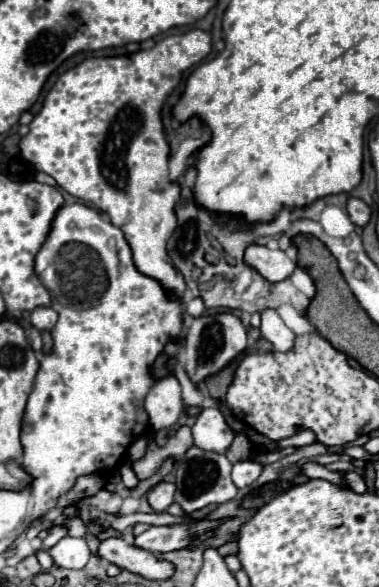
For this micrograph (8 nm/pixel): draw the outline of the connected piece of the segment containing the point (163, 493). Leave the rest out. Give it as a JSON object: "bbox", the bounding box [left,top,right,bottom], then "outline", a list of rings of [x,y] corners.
{"bbox":[148,481,176,513],"outline":[[[162,481],[162,483],[158,483],[158,485],[150,491],[148,503],[150,503],[150,507],[152,507],[156,513],[162,513],[162,511],[166,511],[166,509],[174,503],[174,493],[176,493],[176,485]]]}

